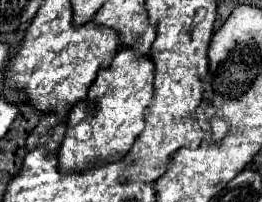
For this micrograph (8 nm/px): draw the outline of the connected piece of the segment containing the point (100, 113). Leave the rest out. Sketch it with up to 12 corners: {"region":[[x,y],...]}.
{"region":[[121,48],[69,110],[61,170],[129,152],[155,92]]}

